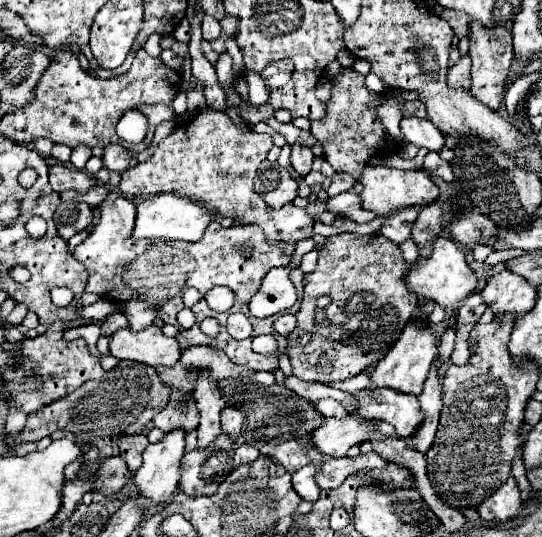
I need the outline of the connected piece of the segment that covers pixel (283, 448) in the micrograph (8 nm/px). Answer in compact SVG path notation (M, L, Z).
M295 439L279 443L279 445L271 443L271 441L265 441L265 443L259 445L259 451L263 455L269 455L275 461L279 461L289 473L295 473L297 469L301 469L307 463L307 455Z

